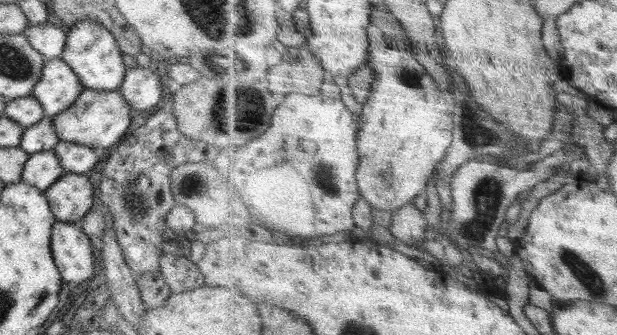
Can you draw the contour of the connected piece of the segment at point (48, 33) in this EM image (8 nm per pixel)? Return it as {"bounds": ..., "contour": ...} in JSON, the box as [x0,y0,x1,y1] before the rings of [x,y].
{"bounds":[21,22,66,59],"contour":[[[50,22],[34,27],[28,25],[21,33],[45,59],[58,58],[66,45],[66,32]]]}

